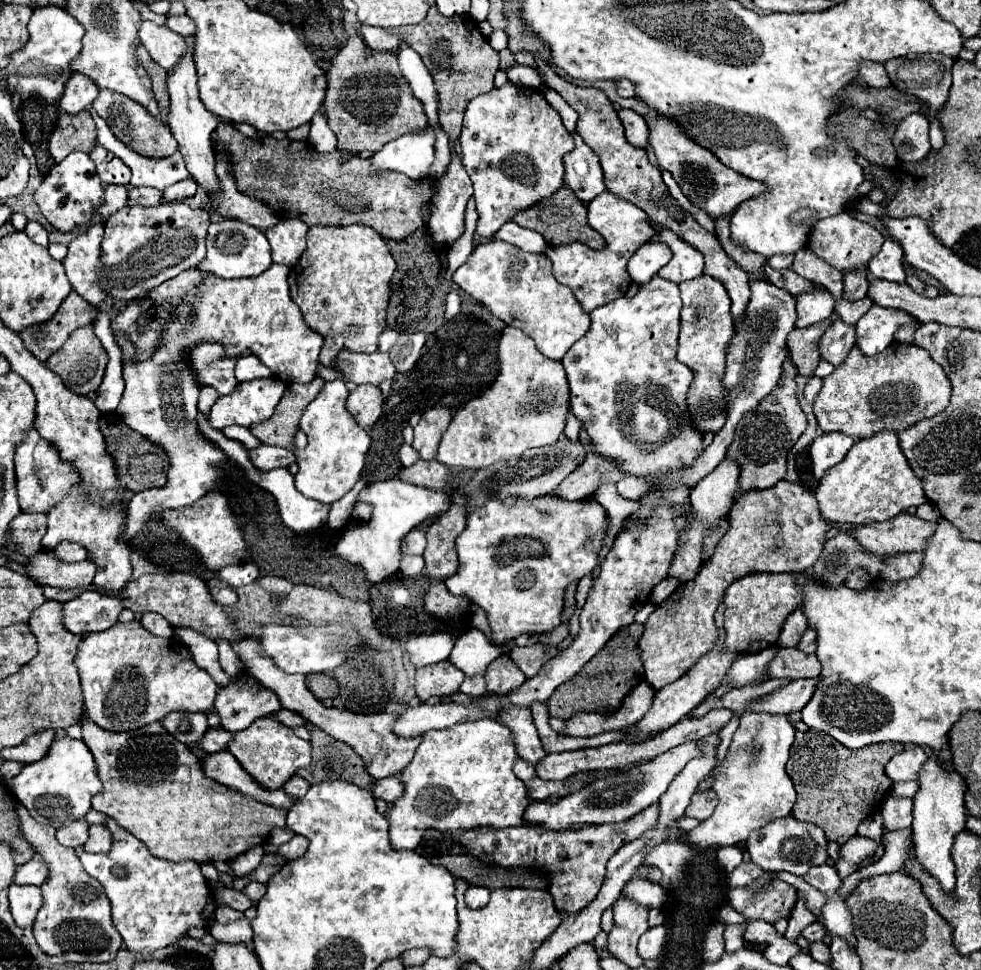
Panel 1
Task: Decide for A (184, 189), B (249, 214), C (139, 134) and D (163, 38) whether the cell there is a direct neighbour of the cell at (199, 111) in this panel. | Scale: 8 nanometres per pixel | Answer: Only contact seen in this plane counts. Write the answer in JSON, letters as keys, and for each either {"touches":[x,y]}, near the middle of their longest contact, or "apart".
{"A":{"touches":[194,180]},"B":{"touches":[217,177]},"C":{"touches":[173,136]},"D":{"touches":[182,56]}}

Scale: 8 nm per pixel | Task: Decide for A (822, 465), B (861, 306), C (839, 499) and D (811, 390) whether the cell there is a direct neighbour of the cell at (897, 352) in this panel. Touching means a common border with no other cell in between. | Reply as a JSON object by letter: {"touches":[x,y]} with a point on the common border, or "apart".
{"A":{"touches":[837,432]},"B":"apart","C":{"touches":[880,432]},"D":{"touches":[819,391]}}

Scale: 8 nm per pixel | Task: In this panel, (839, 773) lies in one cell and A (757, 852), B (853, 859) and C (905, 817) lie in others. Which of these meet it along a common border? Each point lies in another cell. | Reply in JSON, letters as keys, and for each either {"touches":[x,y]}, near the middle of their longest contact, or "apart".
{"A":{"touches":[814,825]},"B":{"touches":[848,839]},"C":{"touches":[884,799]}}

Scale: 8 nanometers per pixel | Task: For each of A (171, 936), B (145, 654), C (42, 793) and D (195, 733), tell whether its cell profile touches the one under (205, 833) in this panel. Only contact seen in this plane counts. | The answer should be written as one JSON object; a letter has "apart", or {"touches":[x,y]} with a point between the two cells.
{"A":{"touches":[148,848]},"B":{"touches":[117,731]},"C":{"touches":[97,770]},"D":{"touches":[175,737]}}

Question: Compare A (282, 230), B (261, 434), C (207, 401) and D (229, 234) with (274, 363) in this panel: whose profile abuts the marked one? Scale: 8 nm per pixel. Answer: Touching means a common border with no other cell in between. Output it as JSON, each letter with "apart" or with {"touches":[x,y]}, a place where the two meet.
{"A":{"touches":[281,264]},"B":{"touches":[300,382]},"C":{"touches":[198,398]},"D":{"touches":[232,278]}}

